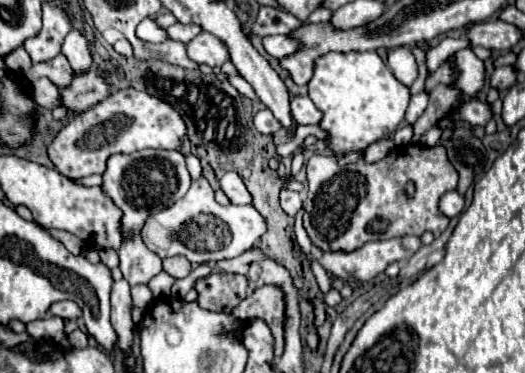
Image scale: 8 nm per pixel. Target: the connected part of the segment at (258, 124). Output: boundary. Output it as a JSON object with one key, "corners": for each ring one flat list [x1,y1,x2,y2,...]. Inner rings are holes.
{"corners":[[259,110,257,114,255,114,255,118,253,118,253,124,255,124,255,128,261,132,261,134,273,134,273,132,277,132,277,130,281,130,283,126,281,126,281,122,273,116,273,112,271,110]]}

